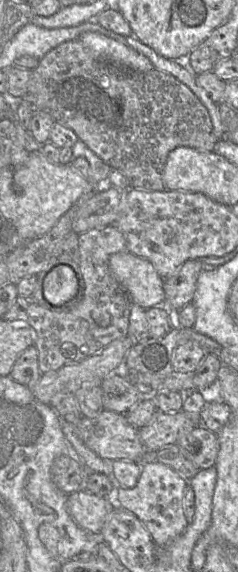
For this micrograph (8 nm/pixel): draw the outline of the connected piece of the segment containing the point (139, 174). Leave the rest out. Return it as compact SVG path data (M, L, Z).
M78 39L64 42L50 50L42 59L38 66L31 71L31 77L27 88L22 95L22 99L35 111L49 114L53 119L64 127L72 129L80 140L82 140L93 152L95 152L111 168L121 171L128 179L131 188L138 188L146 191L164 191L163 170L171 151L178 147L189 147L197 151L212 152L216 143L219 141L213 133L213 126L210 114L206 107L196 97L189 87L180 82L169 73L153 68L147 72L135 72L122 68L113 63L97 58L87 47Z

